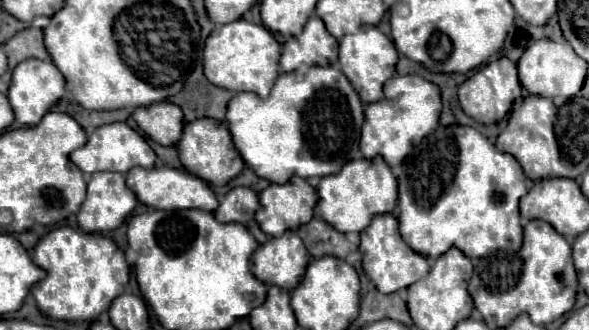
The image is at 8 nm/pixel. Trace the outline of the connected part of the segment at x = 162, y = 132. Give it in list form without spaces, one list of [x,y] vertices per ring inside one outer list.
[[[169,101],[139,107],[133,111],[133,119],[139,129],[159,145],[177,145],[183,133],[183,111]]]

